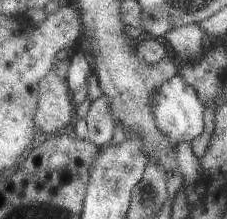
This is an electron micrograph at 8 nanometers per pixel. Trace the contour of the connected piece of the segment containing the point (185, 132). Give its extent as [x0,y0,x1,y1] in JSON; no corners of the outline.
[153,75,205,143]

